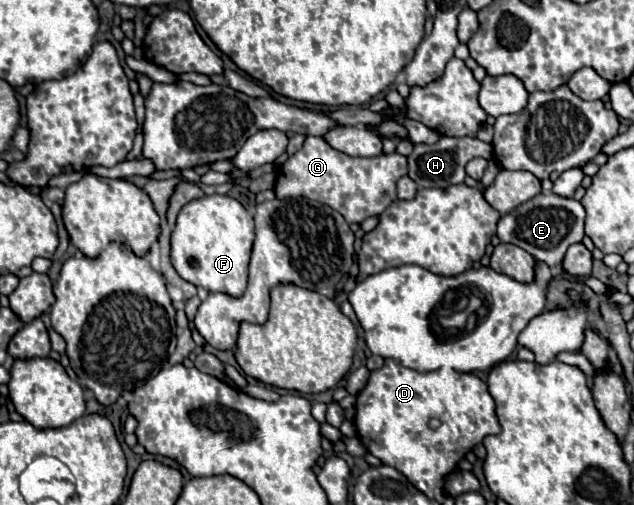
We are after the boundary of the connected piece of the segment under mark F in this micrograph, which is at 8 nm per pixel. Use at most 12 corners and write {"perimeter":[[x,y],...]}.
{"perimeter":[[230,196],[188,202],[172,266],[242,296],[254,220]]}

